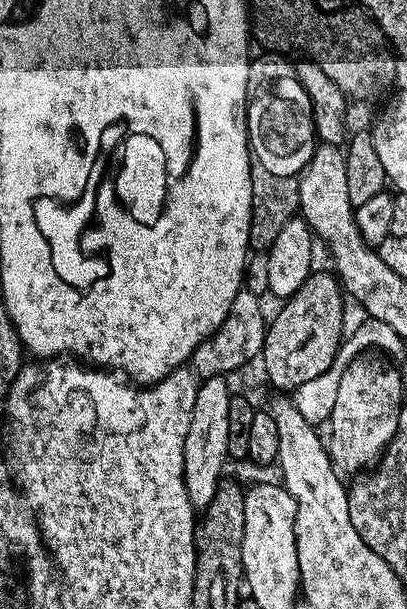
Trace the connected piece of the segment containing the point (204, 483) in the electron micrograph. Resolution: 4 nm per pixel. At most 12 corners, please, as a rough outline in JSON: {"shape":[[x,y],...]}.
{"shape":[[204,377],[183,441],[183,483],[207,509],[229,458],[229,400]]}

